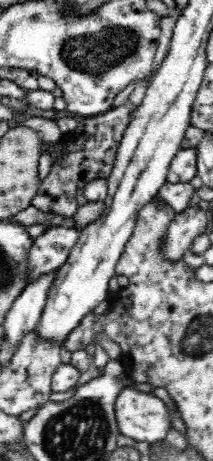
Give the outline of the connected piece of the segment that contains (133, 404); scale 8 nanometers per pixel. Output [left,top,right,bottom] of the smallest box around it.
[115,387,173,441]

